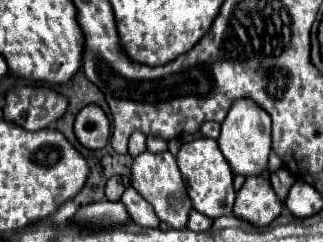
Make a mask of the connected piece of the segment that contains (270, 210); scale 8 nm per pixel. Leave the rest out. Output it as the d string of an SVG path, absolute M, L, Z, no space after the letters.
M264 174L248 176L236 194L234 214L252 222L254 226L268 226L276 216L282 214L282 210L284 204Z

